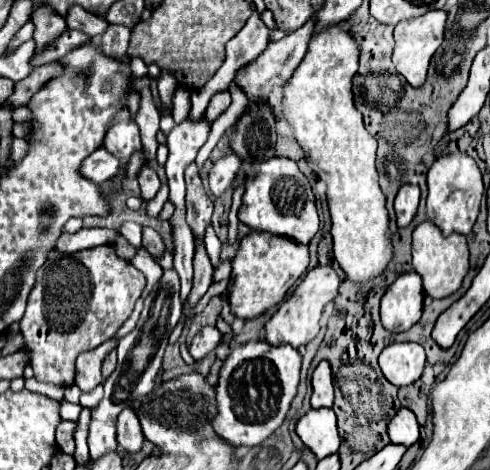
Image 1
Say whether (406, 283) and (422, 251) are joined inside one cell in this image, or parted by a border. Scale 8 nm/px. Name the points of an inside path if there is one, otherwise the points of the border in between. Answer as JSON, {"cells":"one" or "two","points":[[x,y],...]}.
{"cells":"two","points":[[412,270],[417,272],[417,274],[422,278],[422,285],[424,288],[424,293],[426,294],[427,298]]}

